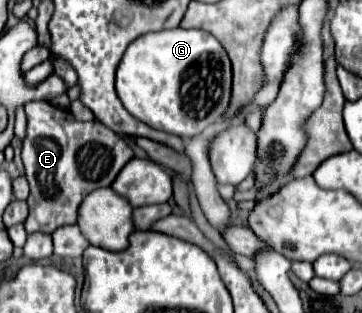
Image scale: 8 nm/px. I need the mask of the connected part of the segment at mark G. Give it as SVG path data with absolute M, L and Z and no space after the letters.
M204 30L146 32L122 54L116 68L116 92L134 118L156 130L192 138L228 110L232 92L230 58L222 44Z

